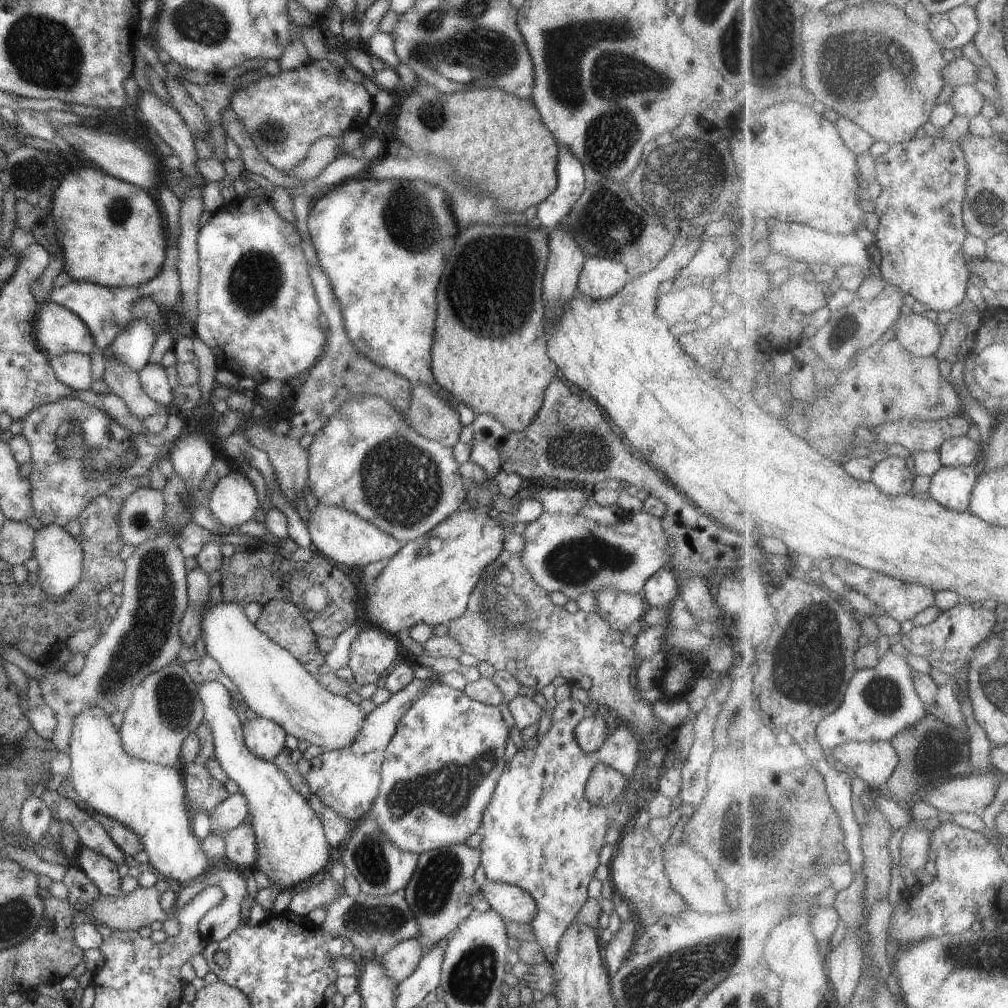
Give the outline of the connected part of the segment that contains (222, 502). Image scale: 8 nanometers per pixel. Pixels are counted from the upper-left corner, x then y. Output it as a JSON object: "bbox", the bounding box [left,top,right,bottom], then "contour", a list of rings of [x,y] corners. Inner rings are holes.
{"bbox":[206,468,263,527],"contour":[[[232,468],[220,478],[206,496],[212,516],[227,527],[250,522],[263,503],[250,479],[238,468]]]}

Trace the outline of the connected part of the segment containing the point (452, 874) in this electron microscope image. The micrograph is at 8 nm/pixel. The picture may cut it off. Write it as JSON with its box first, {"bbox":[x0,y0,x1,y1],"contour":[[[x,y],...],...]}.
{"bbox":[404,843,481,956],"contour":[[[466,843],[440,847],[419,855],[418,864],[406,885],[404,895],[420,930],[415,939],[422,946],[422,956],[426,956],[436,944],[446,940],[475,911],[470,904],[470,896],[481,891],[481,886],[474,881],[474,872],[481,864],[480,857],[481,850]]]}

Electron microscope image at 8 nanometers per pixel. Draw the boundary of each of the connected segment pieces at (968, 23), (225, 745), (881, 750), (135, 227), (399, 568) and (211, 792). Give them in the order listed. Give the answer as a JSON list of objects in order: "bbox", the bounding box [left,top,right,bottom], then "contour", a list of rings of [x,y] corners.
[{"bbox":[928,6,982,50],"contour":[[[959,6],[954,10],[935,14],[928,23],[934,38],[944,46],[956,50],[974,41],[981,31],[982,21],[974,6]]]},{"bbox":[197,681,330,891],"contour":[[[219,681],[197,684],[200,702],[204,706],[204,722],[213,734],[215,758],[230,780],[234,780],[248,803],[252,816],[252,832],[256,839],[256,864],[268,876],[272,886],[280,891],[298,889],[326,873],[330,862],[328,841],[320,816],[300,792],[296,792],[288,776],[273,762],[254,756],[246,748],[243,725],[234,711],[232,696]]]},{"bbox":[833,741,900,791],"contour":[[[854,741],[833,749],[833,759],[854,770],[869,787],[884,791],[898,770],[900,753],[893,741]]]},{"bbox":[51,168,167,289],"contour":[[[78,168],[62,178],[56,194],[51,197],[51,216],[58,244],[63,250],[63,270],[72,280],[123,289],[140,286],[158,276],[166,256],[167,226],[164,211],[155,195],[103,170]]]},{"bbox":[362,506,508,636],"contour":[[[468,506],[451,514],[430,532],[426,532],[416,540],[403,544],[396,556],[393,556],[379,576],[373,581],[366,581],[362,587],[365,590],[364,614],[365,624],[382,628],[391,635],[397,636],[401,630],[412,628],[418,623],[435,627],[438,624],[461,617],[470,600],[474,586],[478,584],[486,564],[500,556],[504,550],[502,541],[508,526],[502,526],[499,519],[491,518],[487,509],[472,509]]]},{"bbox":[184,763,228,819],"contour":[[[184,763],[184,768],[189,818],[192,819],[196,812],[212,814],[217,806],[228,798],[226,787],[210,774],[206,765]]]}]

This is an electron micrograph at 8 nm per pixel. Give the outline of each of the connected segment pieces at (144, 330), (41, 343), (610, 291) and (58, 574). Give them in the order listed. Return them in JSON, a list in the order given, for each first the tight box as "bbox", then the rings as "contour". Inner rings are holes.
[{"bbox":[107,317,156,370],"contour":[[[135,317],[107,348],[114,358],[118,358],[130,370],[142,370],[156,344],[156,332],[146,324],[146,320]]]},{"bbox":[34,300,98,358],"contour":[[[50,300],[41,304],[34,323],[35,341],[48,358],[60,356],[68,352],[80,353],[84,355],[94,354],[98,349],[94,344],[94,338],[90,330],[81,318],[78,318],[74,312],[64,308],[62,304],[56,304]]]},{"bbox":[576,258,632,300],"contour":[[[587,258],[583,264],[576,292],[590,300],[606,300],[620,292],[632,278],[625,263],[613,258]]]},{"bbox":[32,525,83,596],"contour":[[[44,525],[36,531],[32,557],[40,567],[38,582],[48,596],[65,596],[83,577],[83,546],[60,525]]]}]

